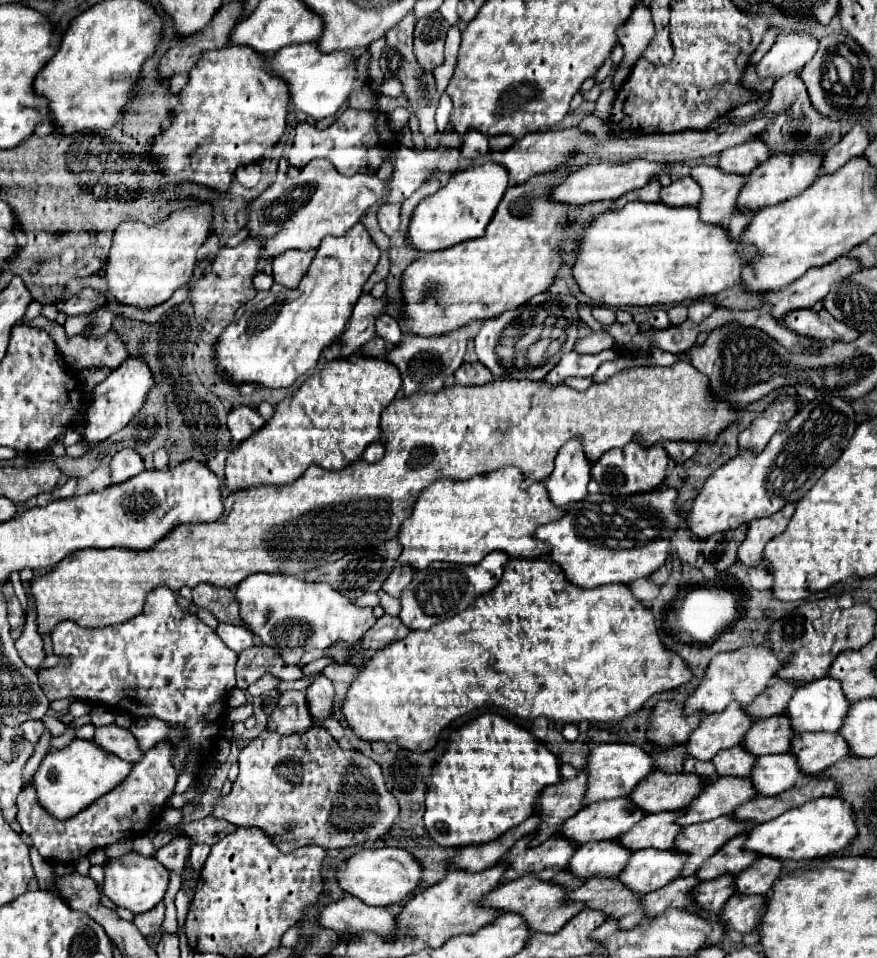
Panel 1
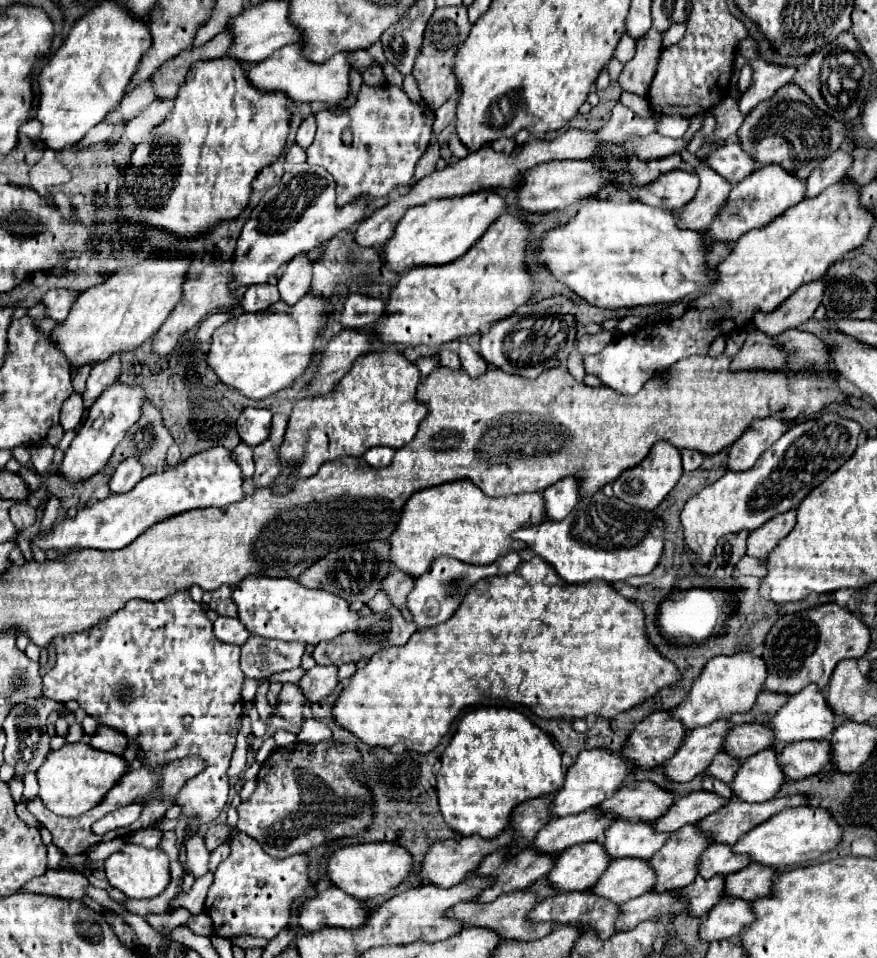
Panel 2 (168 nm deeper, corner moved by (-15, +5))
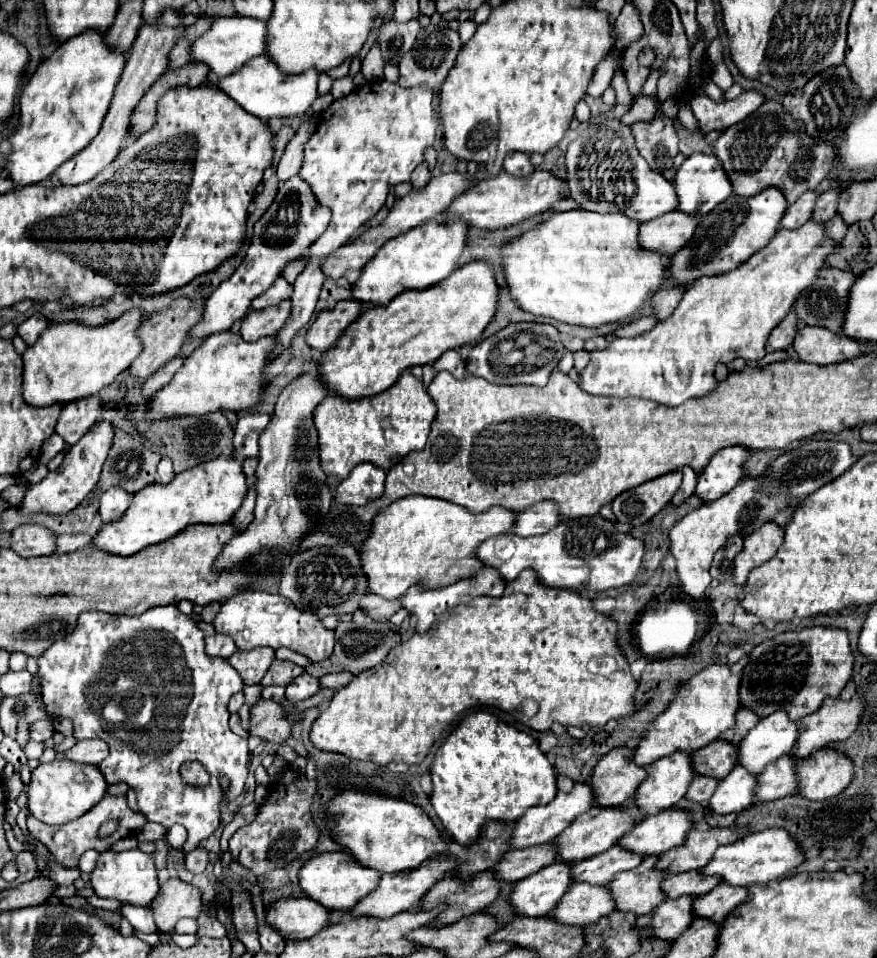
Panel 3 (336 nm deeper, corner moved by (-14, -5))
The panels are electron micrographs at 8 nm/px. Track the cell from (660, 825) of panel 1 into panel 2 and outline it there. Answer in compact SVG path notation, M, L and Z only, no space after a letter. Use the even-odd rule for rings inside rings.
M616 820L606 832L604 850L612 860L620 858L650 858L662 844L668 840L668 834L654 832L650 822L624 822Z

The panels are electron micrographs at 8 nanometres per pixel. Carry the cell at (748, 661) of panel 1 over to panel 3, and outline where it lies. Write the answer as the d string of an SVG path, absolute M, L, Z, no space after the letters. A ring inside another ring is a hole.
M713 664L697 672L687 680L687 684L677 692L671 706L649 724L645 736L635 750L635 762L639 766L649 766L655 760L673 754L675 750L699 750L721 736L721 732L735 726L735 716L739 710L739 688L741 676L733 674L729 666Z

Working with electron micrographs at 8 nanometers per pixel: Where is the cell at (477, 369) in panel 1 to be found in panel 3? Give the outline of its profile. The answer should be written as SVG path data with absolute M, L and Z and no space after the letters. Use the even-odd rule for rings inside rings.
M449 350L447 354L443 354L435 364L435 370L447 370L451 372L455 378L463 378L467 374L467 368L465 368L465 360L459 356L459 352L455 350Z

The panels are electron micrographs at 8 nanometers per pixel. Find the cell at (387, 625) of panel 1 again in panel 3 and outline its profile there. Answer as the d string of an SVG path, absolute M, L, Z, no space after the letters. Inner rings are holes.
M341 622L335 630L335 638L337 638L337 642L335 642L335 650L333 650L331 658L309 664L305 668L315 678L321 678L321 676L331 674L331 672L341 672L341 670L347 670L353 674L361 674L363 670L371 670L387 658L391 648L395 648L397 644L403 642L403 634L395 632L389 622L371 622L371 624L361 626L361 628L355 628L355 622Z

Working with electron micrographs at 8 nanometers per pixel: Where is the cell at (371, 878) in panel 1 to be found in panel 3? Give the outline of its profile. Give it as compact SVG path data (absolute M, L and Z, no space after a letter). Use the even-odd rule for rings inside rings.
M323 852L311 858L299 872L299 884L303 892L323 904L329 910L351 910L357 902L361 902L369 892L377 890L381 880L379 870L365 868L363 864L355 862L355 858L347 852Z

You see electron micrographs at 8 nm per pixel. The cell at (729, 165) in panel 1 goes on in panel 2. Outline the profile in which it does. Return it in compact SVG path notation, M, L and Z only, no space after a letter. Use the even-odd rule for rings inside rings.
M728 142L720 148L714 148L702 160L704 164L708 164L708 168L726 178L730 184L738 184L756 170L756 162L750 156L746 156L738 142Z

